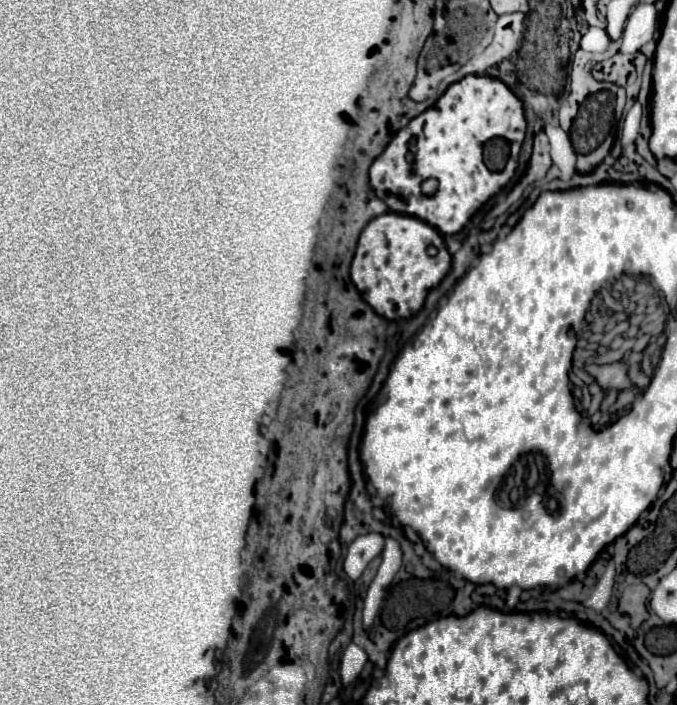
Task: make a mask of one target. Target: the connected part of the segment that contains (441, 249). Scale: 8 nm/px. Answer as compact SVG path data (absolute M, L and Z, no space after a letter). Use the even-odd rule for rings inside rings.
M386 212L362 230L350 276L362 298L380 316L398 320L400 316L408 318L422 308L426 292L436 288L450 270L450 258L444 236L434 230L434 226L414 216ZM428 248L436 248L434 254L428 254Z

